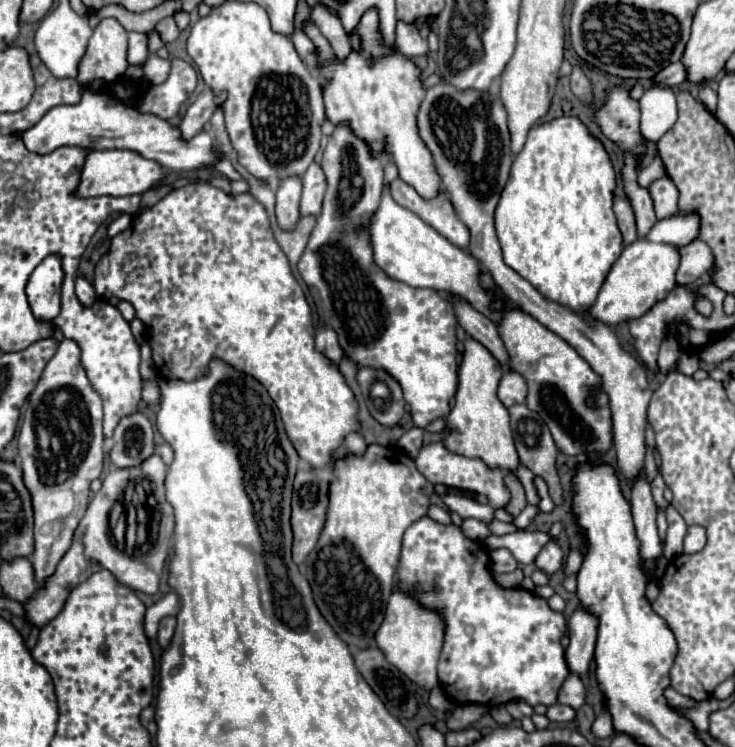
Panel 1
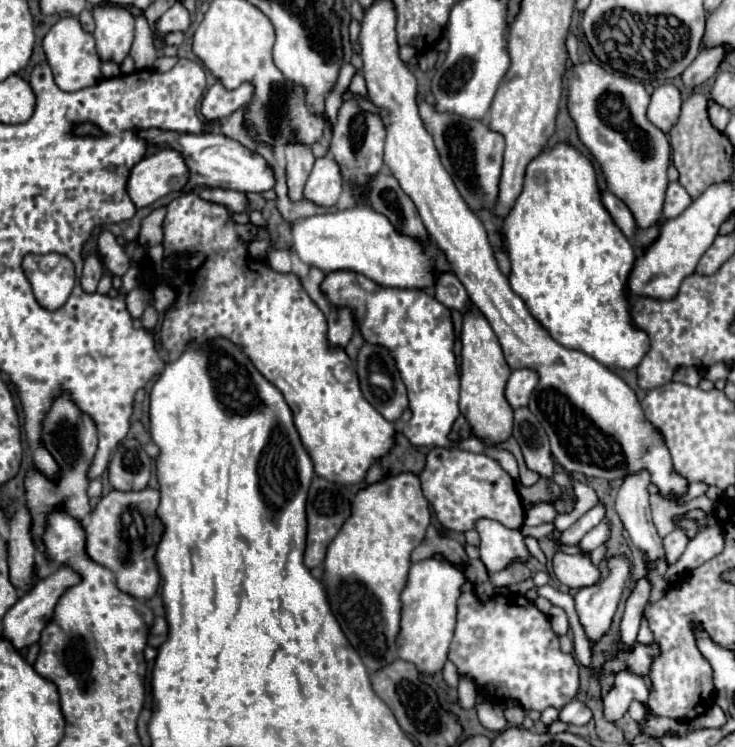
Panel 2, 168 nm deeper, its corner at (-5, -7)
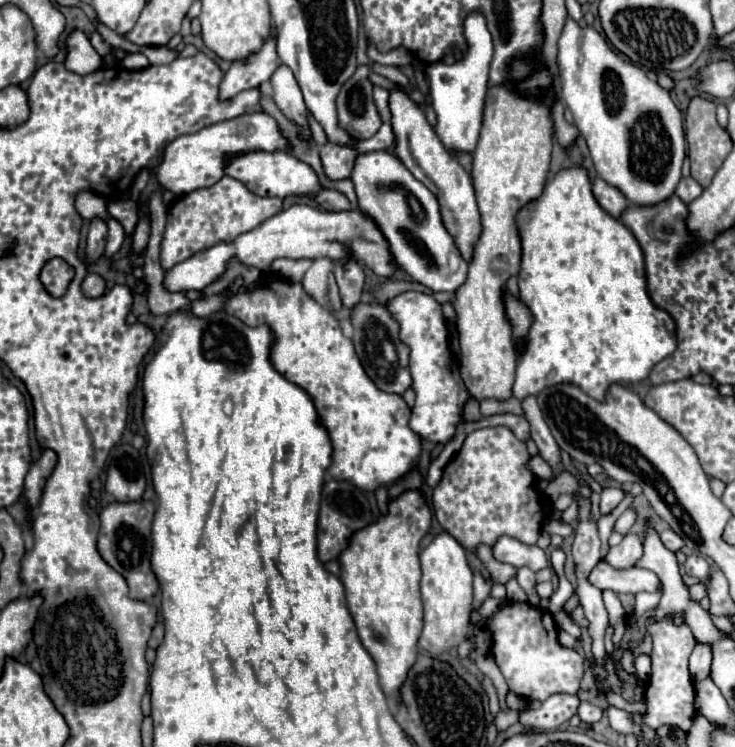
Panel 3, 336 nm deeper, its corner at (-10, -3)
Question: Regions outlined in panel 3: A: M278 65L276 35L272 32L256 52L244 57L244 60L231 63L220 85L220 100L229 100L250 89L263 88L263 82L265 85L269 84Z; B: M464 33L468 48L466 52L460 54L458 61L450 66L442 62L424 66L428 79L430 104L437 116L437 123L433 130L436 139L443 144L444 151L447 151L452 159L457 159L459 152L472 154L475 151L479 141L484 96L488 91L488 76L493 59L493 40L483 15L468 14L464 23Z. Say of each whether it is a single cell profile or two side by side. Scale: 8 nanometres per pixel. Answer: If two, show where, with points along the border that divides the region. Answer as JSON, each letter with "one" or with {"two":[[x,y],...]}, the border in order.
{"A":"one","B":"one"}

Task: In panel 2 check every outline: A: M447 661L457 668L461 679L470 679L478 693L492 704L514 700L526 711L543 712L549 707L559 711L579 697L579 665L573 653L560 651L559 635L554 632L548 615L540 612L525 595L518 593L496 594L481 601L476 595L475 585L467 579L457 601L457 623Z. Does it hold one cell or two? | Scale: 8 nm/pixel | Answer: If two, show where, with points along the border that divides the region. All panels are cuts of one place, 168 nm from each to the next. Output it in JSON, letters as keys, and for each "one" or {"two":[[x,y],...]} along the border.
{"A":"one"}

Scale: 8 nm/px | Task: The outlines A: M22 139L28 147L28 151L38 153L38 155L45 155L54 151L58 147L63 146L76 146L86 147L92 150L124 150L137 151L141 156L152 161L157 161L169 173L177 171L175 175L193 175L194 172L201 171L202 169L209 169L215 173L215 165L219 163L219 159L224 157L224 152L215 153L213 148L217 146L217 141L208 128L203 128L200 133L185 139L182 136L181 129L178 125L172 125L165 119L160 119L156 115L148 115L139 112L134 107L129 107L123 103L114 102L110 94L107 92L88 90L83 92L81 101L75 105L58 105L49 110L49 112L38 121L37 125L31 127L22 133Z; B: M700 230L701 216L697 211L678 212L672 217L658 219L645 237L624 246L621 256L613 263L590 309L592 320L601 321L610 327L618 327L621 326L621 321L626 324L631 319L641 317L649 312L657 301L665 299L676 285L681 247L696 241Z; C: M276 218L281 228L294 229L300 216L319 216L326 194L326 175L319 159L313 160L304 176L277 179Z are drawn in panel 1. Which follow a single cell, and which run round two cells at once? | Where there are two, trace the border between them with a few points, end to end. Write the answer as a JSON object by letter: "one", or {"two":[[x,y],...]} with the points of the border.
{"A":"one","B":"one","C":{"two":[[302,176],[299,200],[300,215]]}}

